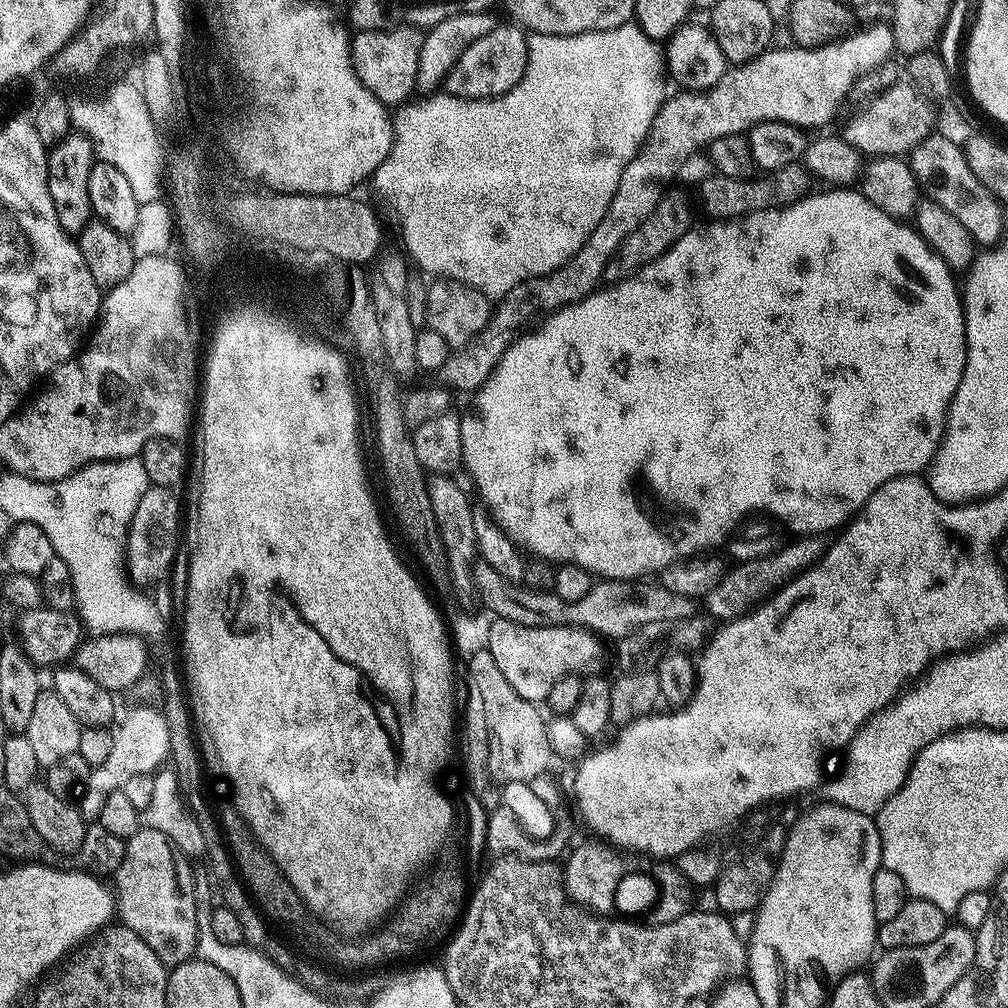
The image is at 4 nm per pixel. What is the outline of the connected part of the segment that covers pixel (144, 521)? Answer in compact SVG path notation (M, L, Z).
M157 484L148 487L142 494L142 502L138 502L138 510L134 510L132 525L128 528L128 546L126 549L126 568L142 586L156 584L169 579L172 561L177 548L182 544L182 504L177 493L170 488Z

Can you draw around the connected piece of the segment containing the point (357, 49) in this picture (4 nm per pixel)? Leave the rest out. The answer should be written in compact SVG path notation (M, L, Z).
M389 28L379 32L356 32L350 40L352 69L357 78L386 106L400 106L416 92L418 54L422 54L424 32L419 28Z

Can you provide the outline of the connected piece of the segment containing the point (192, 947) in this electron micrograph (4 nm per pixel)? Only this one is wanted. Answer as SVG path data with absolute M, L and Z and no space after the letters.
M141 826L135 834L128 837L122 866L118 866L114 874L114 912L119 923L134 930L134 934L138 934L138 938L142 938L142 942L146 942L146 946L150 946L150 950L154 950L154 954L158 954L158 958L166 966L185 964L196 956L198 925L194 916L193 869L189 857L178 852L170 838L166 838L166 834Z

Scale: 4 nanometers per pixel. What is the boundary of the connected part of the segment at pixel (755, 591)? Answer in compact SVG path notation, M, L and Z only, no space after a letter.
M808 534L803 538L796 538L793 544L785 543L774 554L770 554L761 560L745 560L737 563L736 568L729 567L725 571L722 582L714 586L706 597L706 612L715 617L717 621L727 622L738 616L744 616L752 611L757 604L764 603L769 596L780 591L793 576L809 569L826 551L826 540L820 534Z

